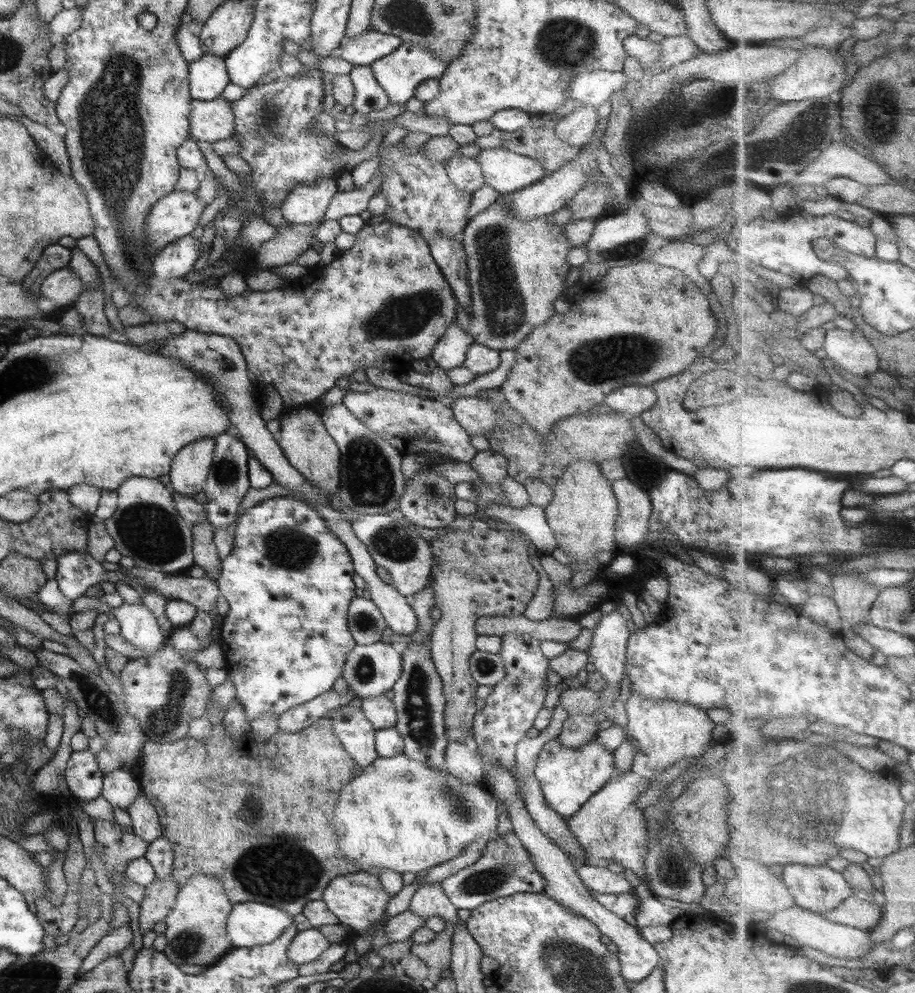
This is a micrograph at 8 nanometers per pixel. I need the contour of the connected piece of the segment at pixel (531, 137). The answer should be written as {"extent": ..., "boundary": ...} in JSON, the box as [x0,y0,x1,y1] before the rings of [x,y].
{"extent":[497,119,581,176],"boundary":[[[533,119],[532,124],[526,125],[526,127],[520,130],[515,130],[512,132],[502,131],[498,132],[497,135],[499,135],[500,140],[502,140],[504,148],[512,150],[516,152],[516,154],[526,155],[528,158],[534,158],[534,160],[538,160],[538,162],[540,162],[540,166],[544,168],[546,176],[548,176],[552,174],[554,170],[558,170],[559,168],[562,168],[562,166],[566,166],[568,162],[576,160],[581,150],[581,147],[572,146],[558,139],[554,130],[555,127],[536,126]]]}

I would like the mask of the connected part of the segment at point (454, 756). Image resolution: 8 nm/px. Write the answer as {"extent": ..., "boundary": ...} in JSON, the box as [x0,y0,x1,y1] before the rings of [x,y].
{"extent":[444,742,487,786],"boundary":[[[449,742],[444,757],[447,771],[458,777],[460,781],[470,783],[470,785],[487,786],[484,764],[475,752],[468,750],[468,746],[458,742]]]}

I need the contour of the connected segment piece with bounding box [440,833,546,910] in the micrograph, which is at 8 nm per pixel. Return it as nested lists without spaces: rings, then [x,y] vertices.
[[[508,833],[488,841],[482,849],[482,855],[474,864],[450,875],[450,878],[443,880],[440,886],[457,909],[474,910],[482,903],[500,897],[516,893],[543,892],[546,880],[542,875],[542,872],[538,872],[538,866],[532,862],[532,854],[526,850],[526,846],[522,846],[520,838],[514,833]]]

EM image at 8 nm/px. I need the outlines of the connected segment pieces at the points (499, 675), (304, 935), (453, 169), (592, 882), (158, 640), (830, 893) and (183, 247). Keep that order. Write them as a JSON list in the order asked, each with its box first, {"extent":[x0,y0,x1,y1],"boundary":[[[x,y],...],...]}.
[{"extent":[469,649,506,687],"boundary":[[[478,649],[470,657],[469,668],[472,678],[479,686],[494,687],[506,675],[504,660],[500,654],[480,652]]]},{"extent":[286,927,331,964],"boundary":[[[310,927],[298,931],[298,934],[290,943],[286,955],[293,964],[311,964],[314,960],[320,958],[324,950],[330,945],[331,942],[328,942],[328,938],[319,929]]]},{"extent":[446,154,484,196],"boundary":[[[456,154],[447,162],[446,172],[448,172],[452,184],[458,190],[462,190],[463,194],[472,196],[476,190],[480,190],[484,186],[484,174],[475,157]]]},{"extent":[575,864,632,894],"boundary":[[[576,864],[575,869],[589,890],[598,894],[622,894],[632,890],[624,874],[616,874],[607,867]]]},{"extent":[110,602,167,661],"boundary":[[[144,602],[138,604],[124,603],[118,608],[112,608],[110,614],[118,621],[120,634],[126,638],[130,651],[126,656],[130,661],[150,656],[166,646],[167,637],[162,634],[156,616]]]},{"extent":[779,863,854,912],"boundary":[[[790,863],[779,869],[800,907],[814,912],[830,912],[852,897],[854,888],[843,872],[826,866]]]},{"extent":[151,235,201,279],"boundary":[[[191,235],[172,242],[151,258],[151,270],[158,279],[183,278],[193,271],[201,243]]]}]

